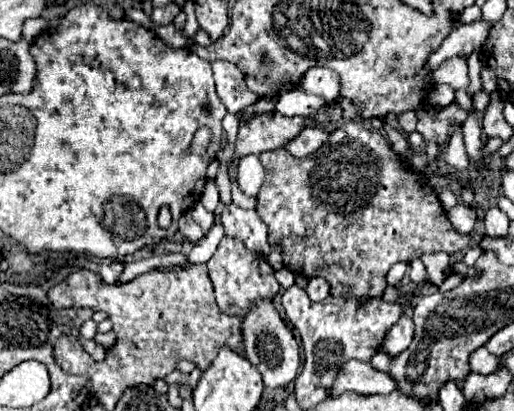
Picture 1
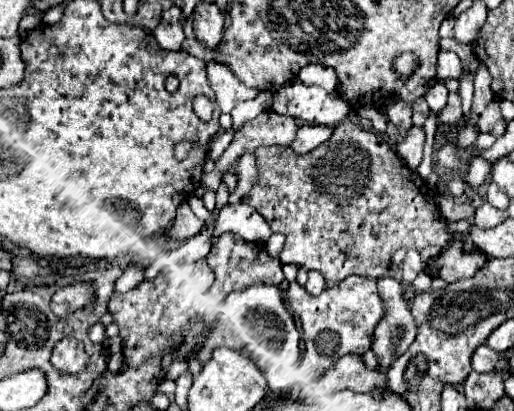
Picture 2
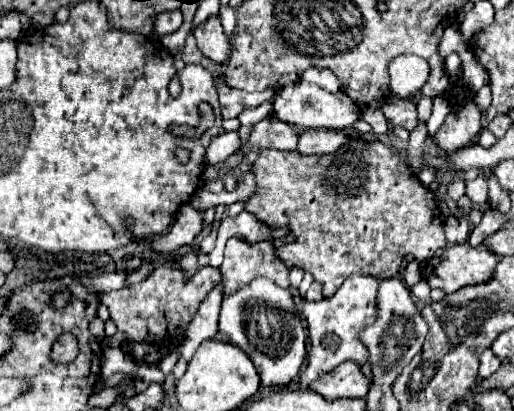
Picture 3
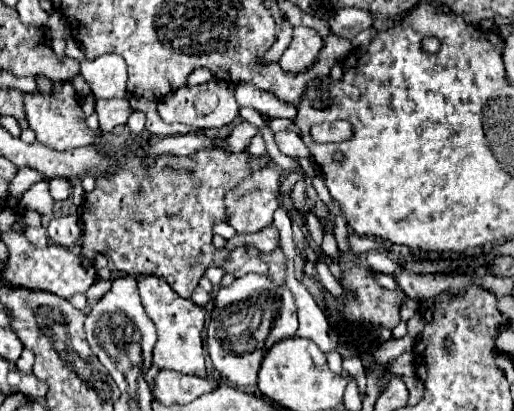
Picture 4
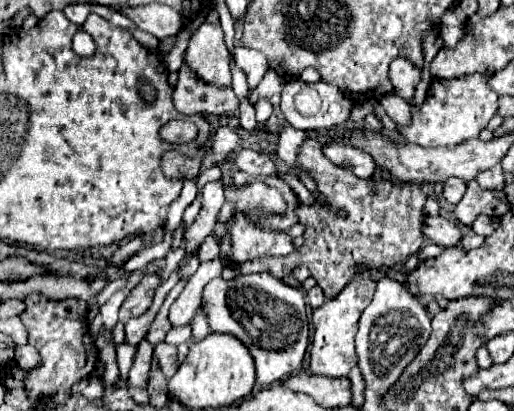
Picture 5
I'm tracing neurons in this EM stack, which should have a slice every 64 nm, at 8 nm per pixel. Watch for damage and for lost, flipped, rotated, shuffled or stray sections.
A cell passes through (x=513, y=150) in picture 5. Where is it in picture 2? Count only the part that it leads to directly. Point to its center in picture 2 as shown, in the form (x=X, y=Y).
(x=510, y=180)

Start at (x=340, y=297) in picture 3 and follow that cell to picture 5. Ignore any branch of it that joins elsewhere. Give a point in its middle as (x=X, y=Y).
(x=333, y=354)

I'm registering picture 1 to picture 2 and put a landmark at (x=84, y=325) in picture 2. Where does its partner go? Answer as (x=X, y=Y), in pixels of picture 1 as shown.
(x=80, y=321)

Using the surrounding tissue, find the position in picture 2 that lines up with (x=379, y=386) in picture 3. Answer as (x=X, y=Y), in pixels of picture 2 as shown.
(x=375, y=382)

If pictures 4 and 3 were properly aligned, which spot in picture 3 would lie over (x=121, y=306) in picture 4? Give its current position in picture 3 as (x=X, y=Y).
(x=392, y=306)

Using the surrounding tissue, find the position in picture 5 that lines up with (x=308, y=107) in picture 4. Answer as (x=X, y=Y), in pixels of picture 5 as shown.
(x=205, y=107)

